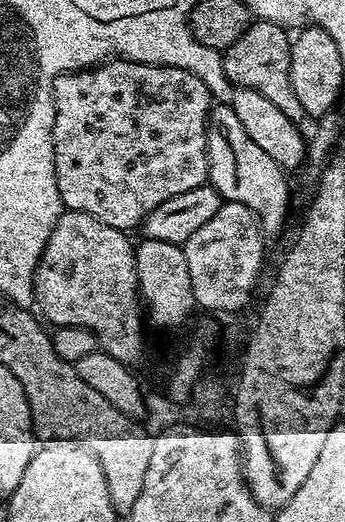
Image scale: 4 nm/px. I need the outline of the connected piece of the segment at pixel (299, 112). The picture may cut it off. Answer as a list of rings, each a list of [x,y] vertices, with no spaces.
[[[254,19],[249,28],[239,34],[238,40],[224,49],[221,65],[234,86],[263,94],[263,98],[279,106],[289,120],[301,122],[306,119],[306,114],[303,106],[299,106],[299,98],[295,98],[295,90],[291,90],[291,36],[284,31],[288,32],[278,21]]]

